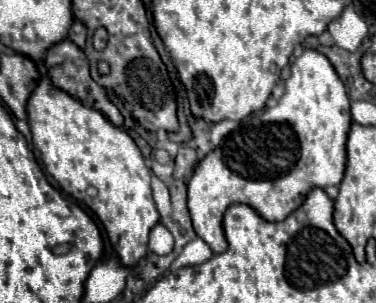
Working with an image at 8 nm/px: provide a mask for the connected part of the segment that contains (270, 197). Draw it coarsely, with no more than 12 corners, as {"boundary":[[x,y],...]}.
{"boundary":[[304,50],[278,104],[236,128],[188,182],[196,234],[222,216],[280,222],[316,186],[334,200],[346,86]]}

